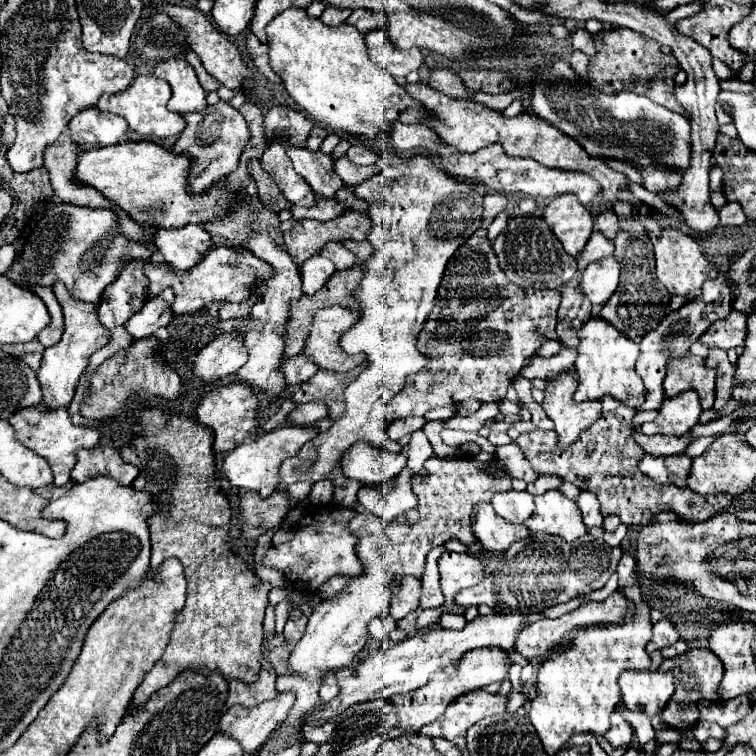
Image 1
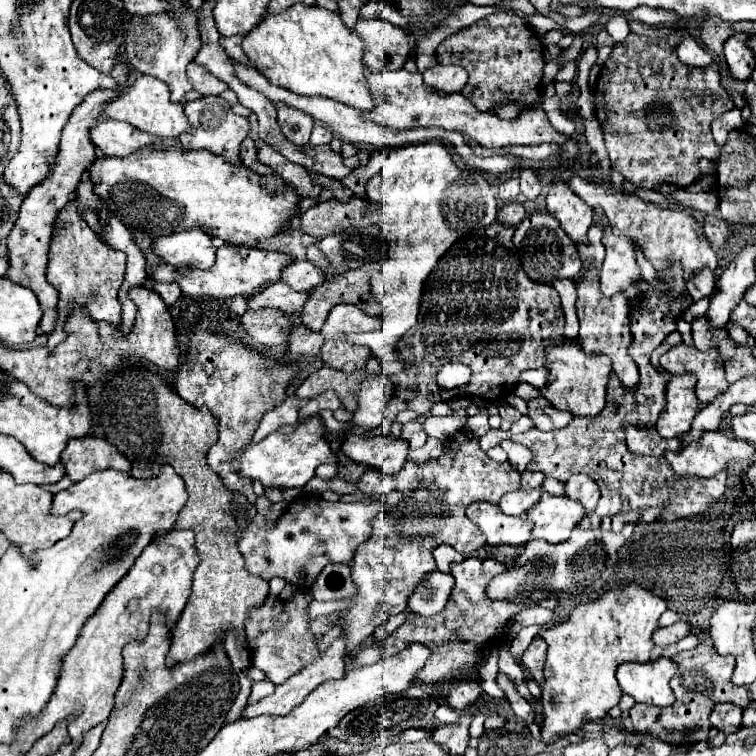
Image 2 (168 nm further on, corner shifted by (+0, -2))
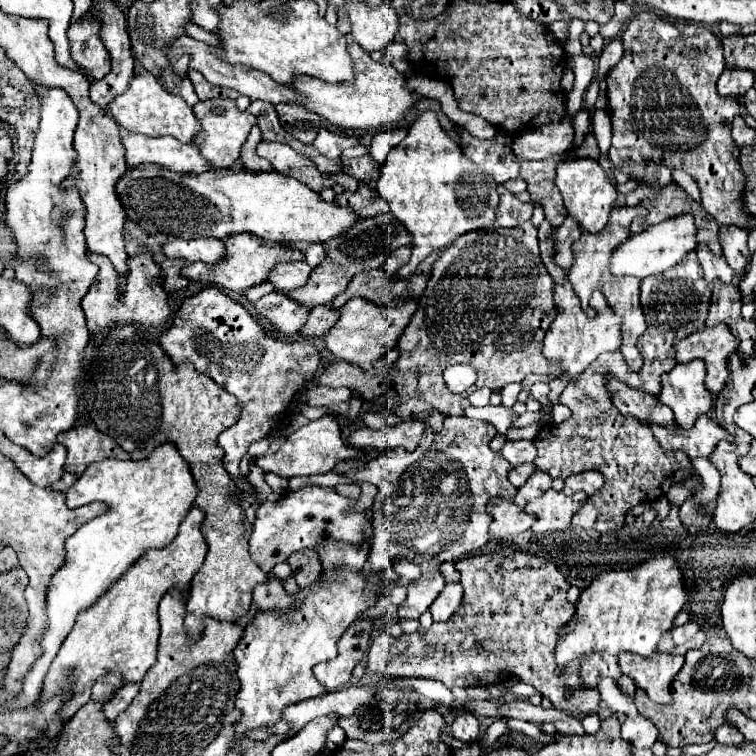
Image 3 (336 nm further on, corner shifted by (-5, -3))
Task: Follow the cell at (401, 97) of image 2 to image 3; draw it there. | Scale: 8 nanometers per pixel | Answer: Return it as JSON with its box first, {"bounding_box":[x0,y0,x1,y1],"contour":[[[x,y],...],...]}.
{"bounding_box":[293,15,423,131],"contour":[[[339,15],[337,21],[337,29],[345,35],[347,39],[347,47],[349,53],[353,57],[353,73],[355,73],[355,81],[353,85],[329,85],[323,83],[319,79],[313,77],[297,77],[293,87],[303,93],[309,103],[305,103],[305,107],[313,113],[325,115],[325,119],[329,119],[333,125],[339,125],[343,129],[357,129],[357,131],[385,131],[391,125],[399,125],[403,121],[403,117],[415,109],[417,101],[423,99],[423,95],[411,91],[407,87],[407,75],[396,71],[392,65],[383,65],[377,63],[369,57],[369,53],[361,51],[359,43],[351,37],[351,25],[349,19],[345,15]]]}

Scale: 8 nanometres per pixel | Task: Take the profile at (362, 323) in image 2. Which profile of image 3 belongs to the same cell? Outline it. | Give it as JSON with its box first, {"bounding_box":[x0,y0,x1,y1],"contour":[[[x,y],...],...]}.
{"bounding_box":[325,299,415,371],"contour":[[[351,299],[341,307],[339,313],[341,313],[339,321],[335,323],[333,331],[325,335],[325,345],[337,359],[367,371],[373,367],[375,359],[383,357],[391,347],[397,345],[397,339],[401,337],[403,329],[407,327],[407,323],[415,313],[415,305],[413,301],[409,301],[387,309],[387,307],[377,307],[373,303],[365,303],[365,299]]]}

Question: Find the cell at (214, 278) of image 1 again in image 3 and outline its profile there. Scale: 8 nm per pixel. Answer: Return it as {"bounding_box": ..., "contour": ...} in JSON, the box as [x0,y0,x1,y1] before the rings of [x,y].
{"bounding_box":[181,235,303,291],"contour":[[[233,235],[227,239],[227,253],[225,259],[221,263],[215,265],[203,265],[203,263],[187,263],[181,269],[181,275],[187,277],[189,281],[197,281],[197,283],[205,283],[205,285],[215,285],[219,289],[225,291],[245,291],[249,287],[261,285],[269,279],[271,269],[277,263],[287,263],[287,261],[299,261],[303,259],[303,253],[297,249],[291,249],[287,245],[279,245],[279,243],[269,243],[265,239],[257,239],[253,235]]]}

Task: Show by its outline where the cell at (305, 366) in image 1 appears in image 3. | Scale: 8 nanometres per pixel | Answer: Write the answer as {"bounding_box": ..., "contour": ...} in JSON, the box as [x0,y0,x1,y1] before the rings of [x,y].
{"bounding_box":[301,307,339,339],"contour":[[[315,307],[309,315],[305,325],[301,327],[301,337],[315,339],[329,333],[329,329],[337,323],[339,311],[333,311],[331,307]]]}

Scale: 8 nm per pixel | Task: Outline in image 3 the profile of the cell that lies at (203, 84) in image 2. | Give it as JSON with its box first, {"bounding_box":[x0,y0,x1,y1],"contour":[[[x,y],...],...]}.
{"bounding_box":[187,69,239,101],"contour":[[[195,69],[189,71],[187,77],[191,79],[191,83],[193,83],[193,87],[195,87],[195,91],[197,91],[197,95],[199,95],[201,101],[211,99],[211,97],[229,97],[229,99],[237,99],[237,97],[239,97],[239,91],[217,87],[217,85],[213,85],[213,83],[209,83],[209,81],[207,81],[199,71],[195,71]]]}

